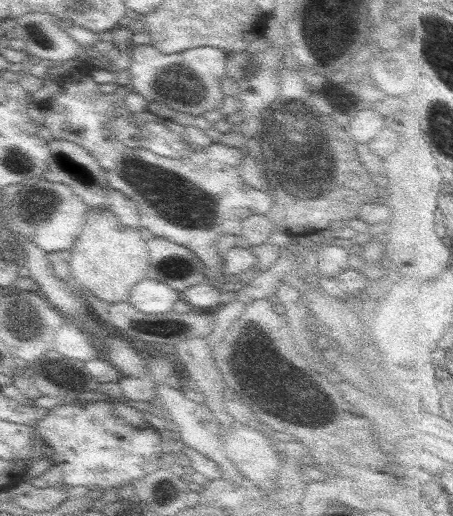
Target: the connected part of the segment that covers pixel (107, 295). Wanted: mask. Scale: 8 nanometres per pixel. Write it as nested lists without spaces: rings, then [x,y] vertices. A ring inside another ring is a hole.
[[[111,207],[87,209],[86,225],[71,249],[73,257],[69,263],[73,271],[73,283],[85,287],[100,301],[119,304],[130,299],[131,293],[143,279],[148,278],[150,252],[148,239],[141,237],[135,227],[123,225]]]

